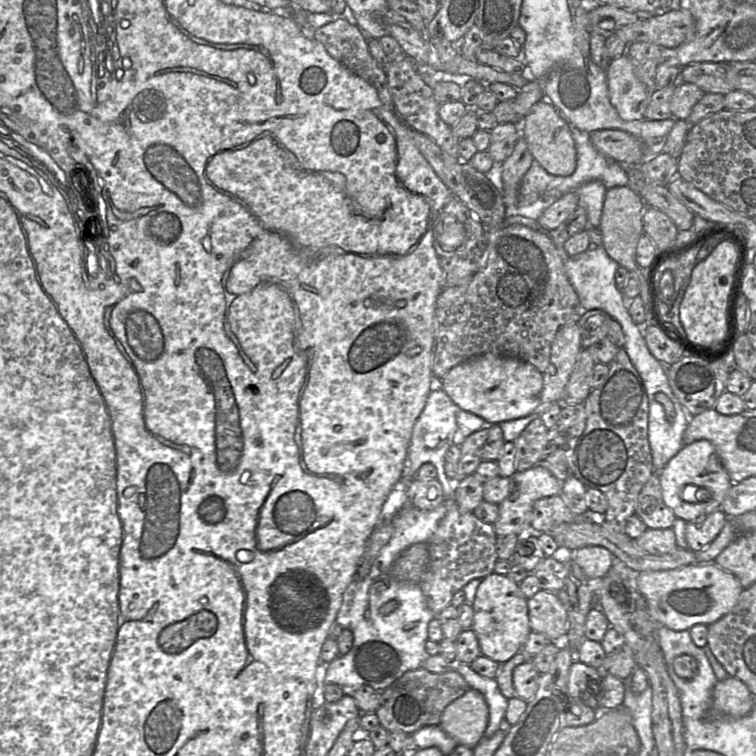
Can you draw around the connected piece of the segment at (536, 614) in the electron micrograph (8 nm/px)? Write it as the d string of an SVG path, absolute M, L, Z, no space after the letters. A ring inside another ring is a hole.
M540 590L527 599L529 626L531 631L543 634L551 642L563 642L569 621L566 605L557 593Z

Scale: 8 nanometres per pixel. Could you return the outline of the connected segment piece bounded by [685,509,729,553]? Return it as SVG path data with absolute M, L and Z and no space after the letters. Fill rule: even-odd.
M718 509L686 524L688 548L697 553L707 547L723 529L729 517Z

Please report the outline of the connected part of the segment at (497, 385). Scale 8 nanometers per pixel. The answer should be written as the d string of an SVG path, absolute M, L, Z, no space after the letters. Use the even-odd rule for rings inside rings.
M485 353L462 362L441 379L441 388L461 409L483 418L488 424L525 417L541 405L543 374L518 358Z

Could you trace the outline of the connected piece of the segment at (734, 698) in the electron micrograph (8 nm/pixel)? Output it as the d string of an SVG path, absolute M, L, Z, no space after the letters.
M738 678L718 680L713 688L713 705L723 715L739 718L750 713L755 703L748 687Z

